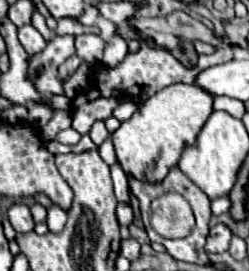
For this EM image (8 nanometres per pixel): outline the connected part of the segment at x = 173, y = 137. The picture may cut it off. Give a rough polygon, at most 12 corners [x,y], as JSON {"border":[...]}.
{"border":[[196,84],[150,96],[112,132],[118,164],[158,184],[212,114]]}

